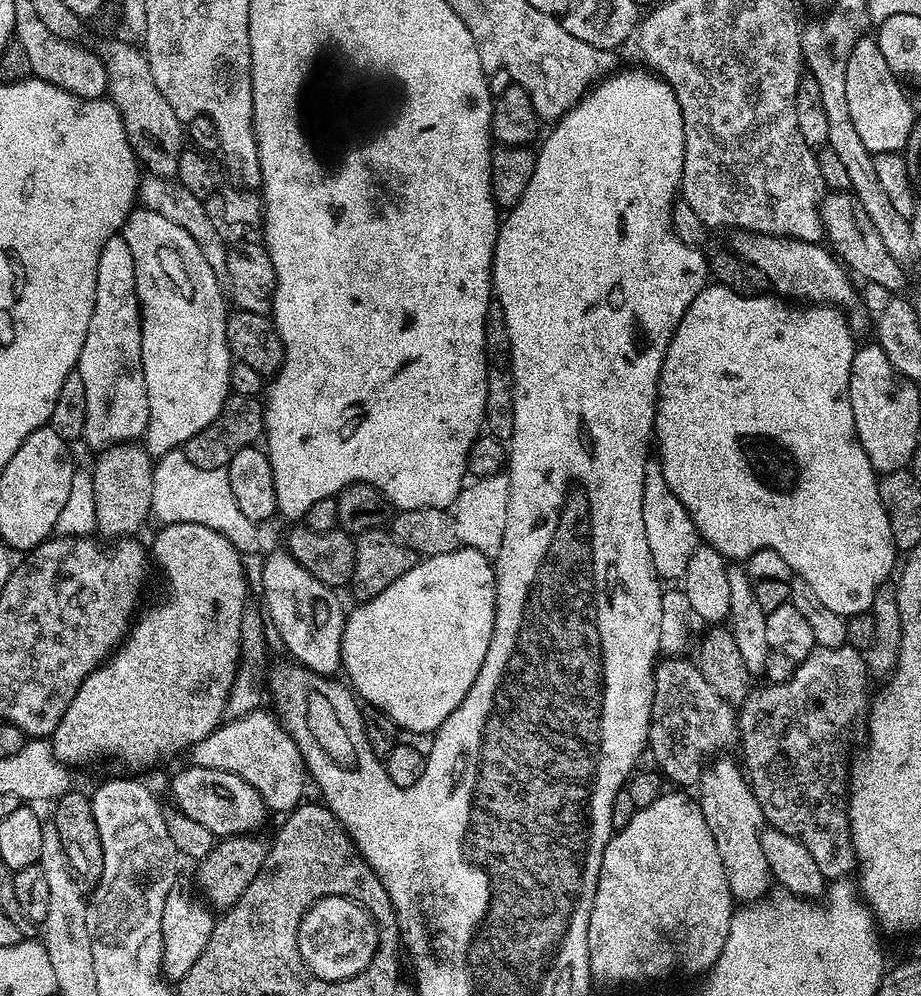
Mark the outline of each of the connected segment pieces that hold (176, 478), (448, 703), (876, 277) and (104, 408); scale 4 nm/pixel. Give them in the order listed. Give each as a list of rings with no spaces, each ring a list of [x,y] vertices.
[[[183,449],[168,451],[153,465],[151,502],[153,517],[164,524],[194,524],[208,526],[221,533],[241,555],[256,553],[260,548],[259,528],[255,521],[246,517],[231,493],[227,469],[202,470],[194,466]]]
[[[460,546],[455,552],[448,554],[438,554],[421,559],[402,578],[390,582],[382,594],[374,598],[365,600],[355,605],[357,608],[353,612],[347,613],[344,621],[344,633],[342,634],[342,665],[343,675],[347,683],[354,689],[355,695],[359,697],[365,705],[382,710],[389,718],[395,722],[397,729],[405,732],[423,732],[434,734],[458,710],[462,698],[474,686],[474,678],[478,678],[478,670],[482,670],[482,662],[486,662],[486,650],[490,650],[490,638],[494,634],[494,614],[496,613],[496,570],[493,561],[473,548]]]
[[[829,191],[821,203],[820,217],[824,223],[827,243],[845,268],[857,277],[865,276],[863,279],[869,284],[886,286],[890,294],[903,293],[900,291],[904,288],[905,265],[895,260],[890,250],[886,250],[878,229],[874,227],[874,222],[870,222],[870,214],[862,210],[862,202],[858,202],[858,198],[851,191]]]
[[[117,234],[102,246],[102,254],[98,258],[98,286],[94,294],[94,314],[90,314],[90,330],[86,330],[86,342],[82,342],[82,354],[78,371],[82,382],[86,385],[86,426],[82,437],[83,443],[88,443],[95,450],[105,450],[114,444],[127,444],[136,442],[147,433],[148,430],[148,395],[146,394],[146,382],[142,370],[142,334],[140,333],[140,300],[136,296],[136,279],[134,278],[134,254],[130,254],[130,246],[126,246],[123,235]]]

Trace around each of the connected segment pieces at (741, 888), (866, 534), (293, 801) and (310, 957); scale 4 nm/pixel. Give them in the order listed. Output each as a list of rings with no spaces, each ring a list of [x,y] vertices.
[[[728,758],[713,759],[701,775],[698,803],[702,818],[706,818],[706,826],[710,826],[710,834],[714,834],[714,846],[718,846],[726,882],[733,897],[740,902],[755,902],[769,891],[768,882],[770,884],[770,873],[760,841],[760,834],[766,826],[764,811],[758,798],[754,798],[741,765],[724,759]]]
[[[723,286],[703,288],[694,298],[694,302],[690,302],[682,322],[678,322],[666,350],[666,358],[660,371],[660,387],[656,390],[654,433],[655,447],[660,447],[658,459],[666,478],[666,486],[670,486],[674,498],[678,498],[678,502],[682,502],[682,506],[690,514],[703,543],[721,552],[728,562],[747,561],[759,548],[778,550],[792,573],[804,580],[810,590],[814,590],[814,594],[818,594],[822,606],[845,618],[871,609],[874,594],[883,584],[889,583],[891,576],[888,575],[891,574],[892,567],[893,572],[897,567],[896,556],[898,557],[896,543],[890,534],[888,515],[880,497],[878,473],[870,466],[870,458],[866,458],[866,450],[862,450],[856,437],[854,410],[850,406],[848,393],[850,362],[858,347],[857,341],[852,339],[854,333],[848,327],[847,315],[835,306],[814,303],[801,306],[772,294],[746,297]]]
[[[257,710],[244,717],[221,723],[205,740],[190,749],[190,760],[192,764],[203,768],[238,774],[238,778],[250,782],[250,786],[258,790],[264,800],[265,809],[272,811],[273,808],[274,811],[280,812],[279,814],[287,814],[296,811],[305,799],[304,756],[283,723],[271,711],[264,711]]]
[[[323,896],[306,910],[298,926],[298,950],[302,962],[323,980],[349,980],[370,962],[376,953],[378,929],[375,920],[359,903],[347,896]]]

